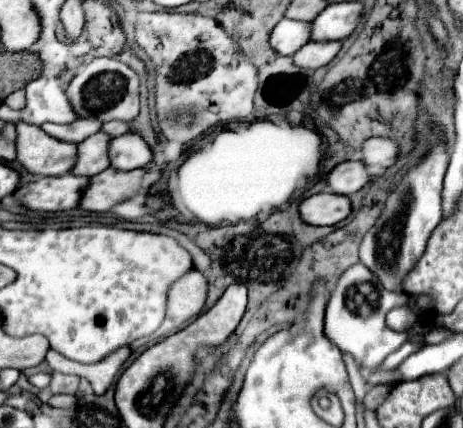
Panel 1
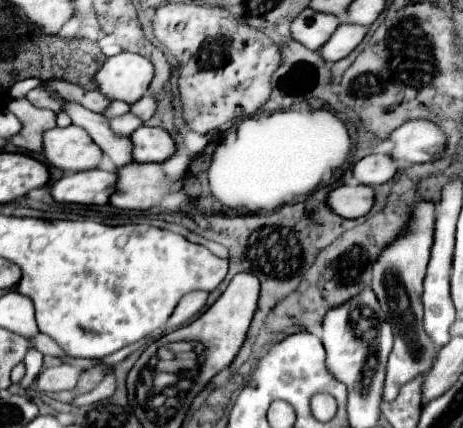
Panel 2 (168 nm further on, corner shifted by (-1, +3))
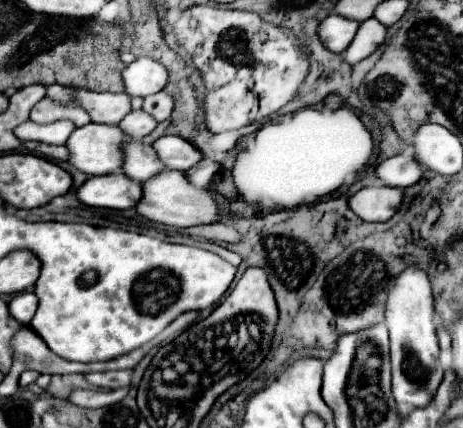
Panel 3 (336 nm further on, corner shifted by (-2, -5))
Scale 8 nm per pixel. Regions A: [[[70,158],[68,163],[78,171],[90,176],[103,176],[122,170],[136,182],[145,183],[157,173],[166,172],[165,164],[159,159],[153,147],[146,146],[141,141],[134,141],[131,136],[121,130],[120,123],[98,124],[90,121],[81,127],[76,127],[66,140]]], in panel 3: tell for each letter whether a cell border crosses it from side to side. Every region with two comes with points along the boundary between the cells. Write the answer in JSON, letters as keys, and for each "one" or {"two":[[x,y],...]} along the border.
{"A":{"two":[[133,140],[123,147],[121,169]]}}

